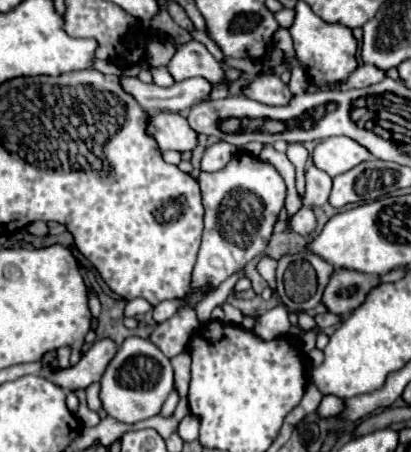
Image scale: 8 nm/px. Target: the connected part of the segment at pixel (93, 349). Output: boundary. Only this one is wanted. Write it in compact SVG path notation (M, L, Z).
M111 339L95 341L87 351L81 353L81 359L69 367L55 367L45 363L41 367L41 377L53 381L65 391L87 389L91 383L97 383L107 367L107 363L115 357L117 345Z

